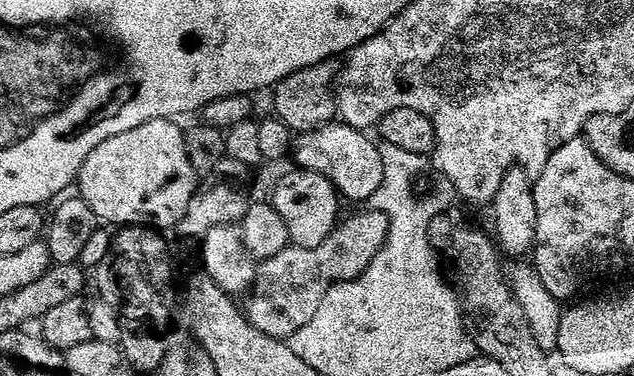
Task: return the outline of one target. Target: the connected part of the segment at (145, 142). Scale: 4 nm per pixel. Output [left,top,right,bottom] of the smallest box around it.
[75,118,199,230]

